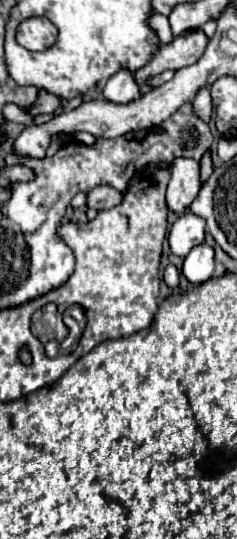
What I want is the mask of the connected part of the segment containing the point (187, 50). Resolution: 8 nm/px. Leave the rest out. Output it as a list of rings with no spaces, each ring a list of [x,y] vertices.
[[[201,29],[181,33],[169,45],[159,45],[153,61],[135,73],[135,81],[139,85],[143,85],[149,77],[155,77],[155,75],[163,73],[165,69],[177,71],[181,67],[193,65],[203,55],[207,43],[209,43],[209,39],[205,37],[205,33]]]

